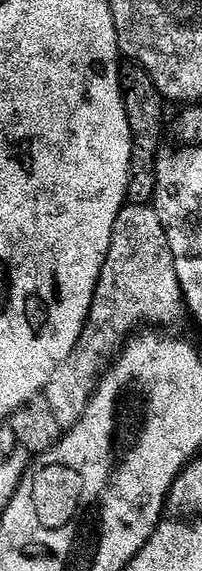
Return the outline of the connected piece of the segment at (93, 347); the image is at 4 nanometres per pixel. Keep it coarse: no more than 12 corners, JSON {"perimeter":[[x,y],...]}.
{"perimeter":[[158,211],[114,223],[76,350],[47,408],[68,427],[139,321],[186,313]]}

